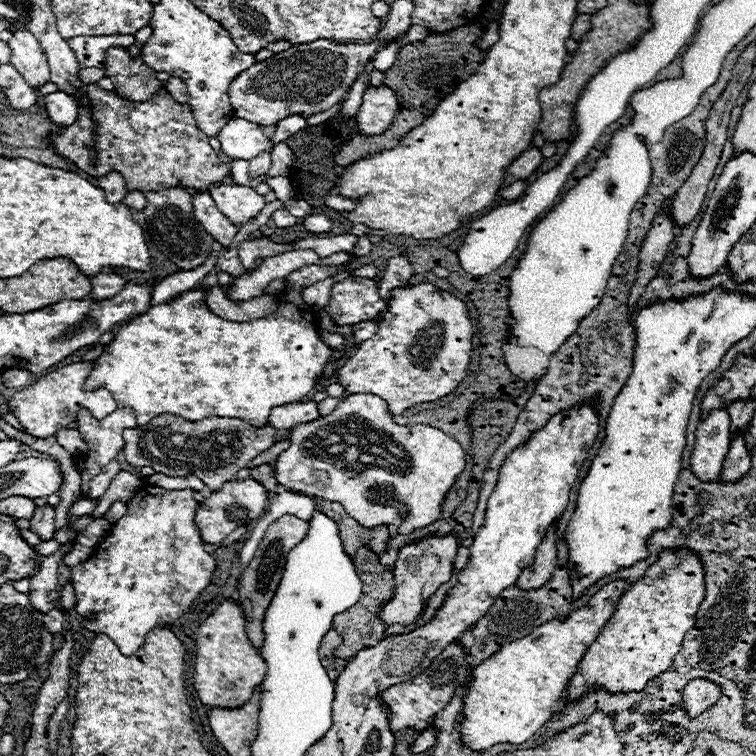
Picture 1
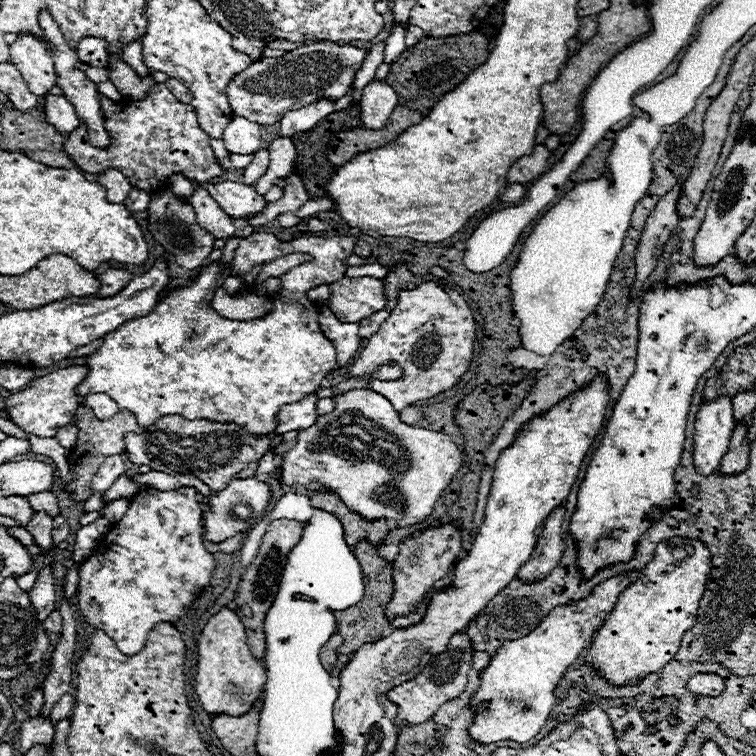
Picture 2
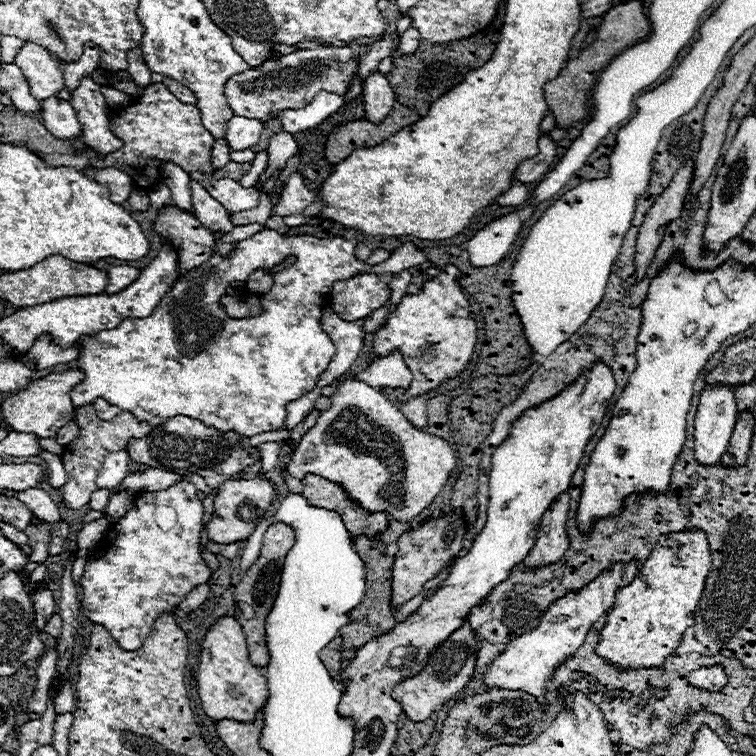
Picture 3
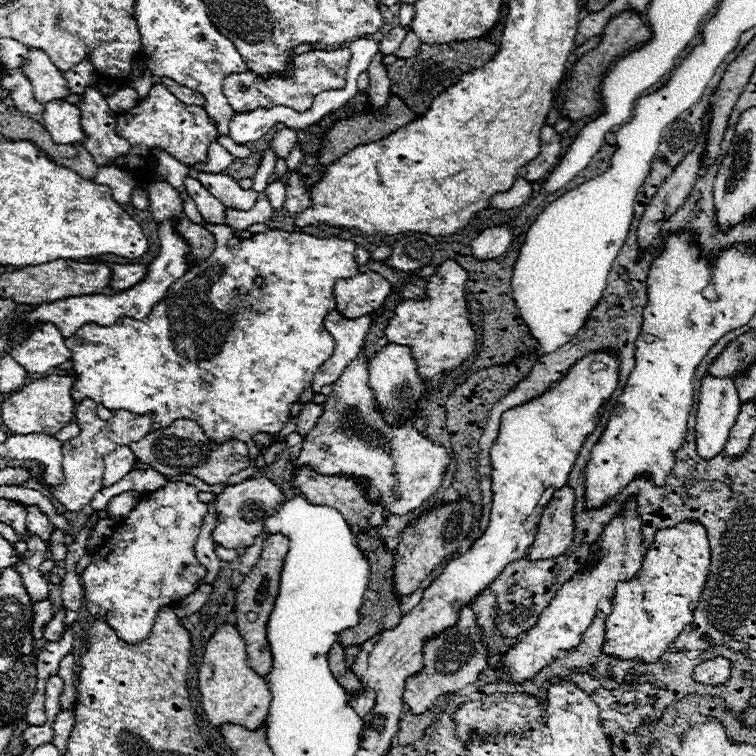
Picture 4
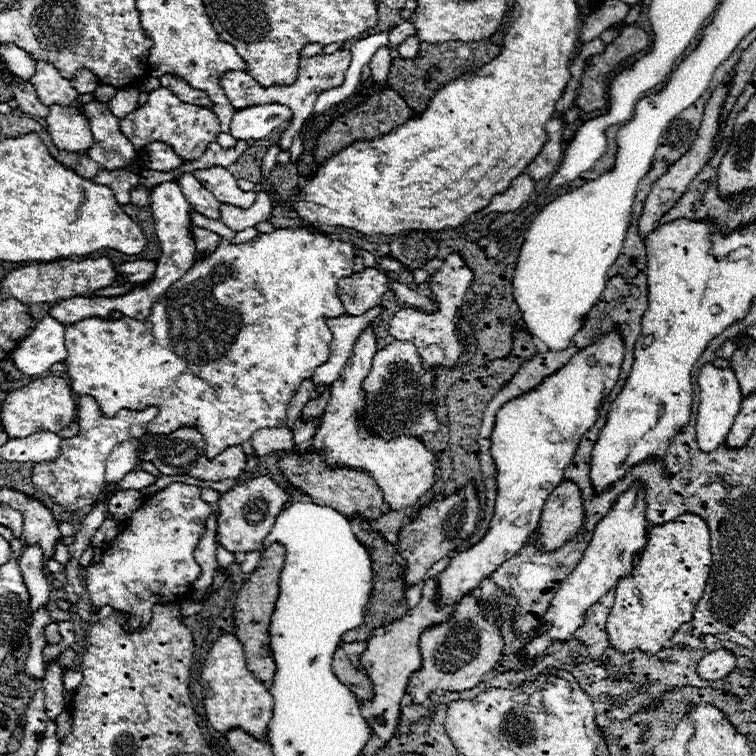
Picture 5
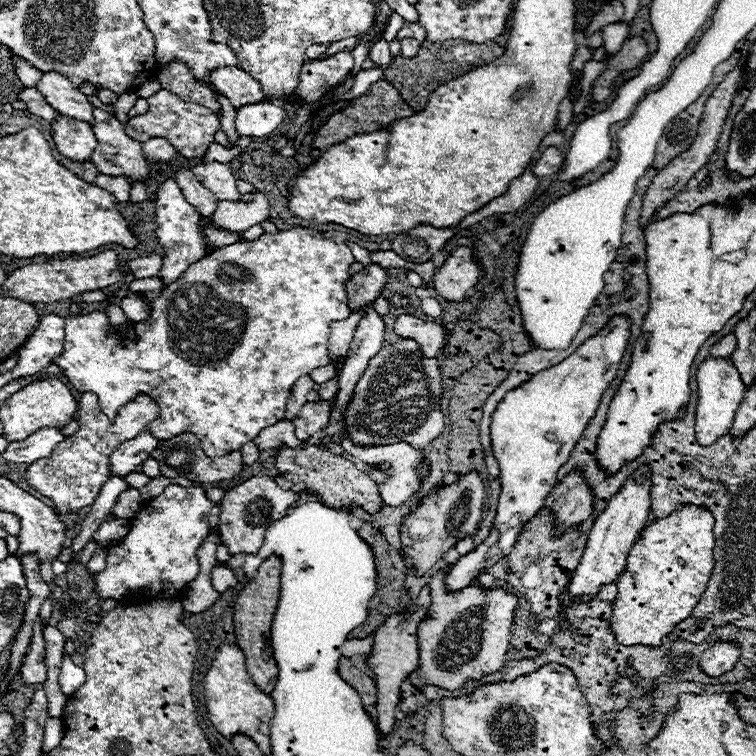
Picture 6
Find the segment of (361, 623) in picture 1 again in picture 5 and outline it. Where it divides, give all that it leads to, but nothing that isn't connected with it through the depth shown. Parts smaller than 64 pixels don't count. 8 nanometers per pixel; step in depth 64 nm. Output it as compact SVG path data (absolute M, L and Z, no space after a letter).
M360 530L356 534L358 542L362 542L362 546L370 552L370 558L372 558L372 572L374 572L374 584L372 584L372 594L370 594L370 600L368 604L364 606L364 622L346 632L342 636L342 642L364 642L370 638L370 634L380 628L380 626L388 626L396 620L402 618L402 614L406 614L406 594L404 594L404 582L398 574L400 570L400 556L396 552L396 546L388 544L380 534L370 534L366 530Z

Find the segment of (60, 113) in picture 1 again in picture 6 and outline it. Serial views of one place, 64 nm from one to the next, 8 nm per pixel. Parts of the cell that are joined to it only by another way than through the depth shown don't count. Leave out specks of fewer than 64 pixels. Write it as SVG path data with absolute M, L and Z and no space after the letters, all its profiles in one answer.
M58 112L56 120L52 120L50 124L52 124L52 138L60 154L80 162L90 160L90 154L98 142L88 122L74 120Z

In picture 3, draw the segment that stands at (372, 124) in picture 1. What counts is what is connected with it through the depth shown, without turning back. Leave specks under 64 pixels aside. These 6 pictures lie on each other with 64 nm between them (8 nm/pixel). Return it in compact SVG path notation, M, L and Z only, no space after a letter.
M376 72L370 74L370 78L366 78L362 98L364 98L364 118L372 124L382 124L384 118L392 112L392 106L396 102L396 94L390 82Z

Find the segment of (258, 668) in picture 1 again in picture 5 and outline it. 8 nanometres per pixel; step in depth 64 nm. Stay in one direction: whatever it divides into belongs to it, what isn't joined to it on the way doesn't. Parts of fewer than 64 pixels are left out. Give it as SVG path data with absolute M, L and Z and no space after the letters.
M224 632L212 644L208 658L202 666L200 686L206 696L206 700L204 700L206 716L218 732L226 732L230 728L242 728L256 738L266 734L268 722L272 718L272 694L268 692L266 684L256 680L254 674L246 668L244 648L238 642L236 634Z

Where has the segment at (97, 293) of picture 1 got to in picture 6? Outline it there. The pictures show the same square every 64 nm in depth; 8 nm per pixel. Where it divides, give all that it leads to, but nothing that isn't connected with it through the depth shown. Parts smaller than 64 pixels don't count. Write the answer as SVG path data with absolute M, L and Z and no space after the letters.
M158 254L148 256L148 258L136 258L136 260L128 262L128 268L132 270L132 274L134 274L136 280L158 276L160 266L162 266L162 256L158 256Z

